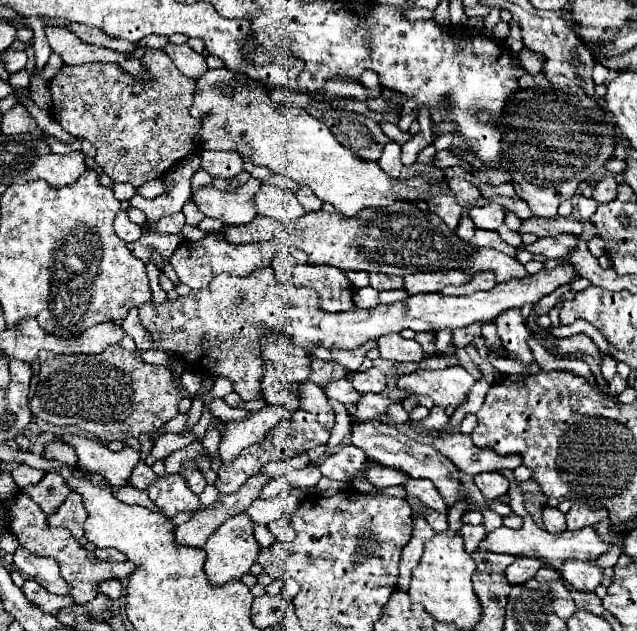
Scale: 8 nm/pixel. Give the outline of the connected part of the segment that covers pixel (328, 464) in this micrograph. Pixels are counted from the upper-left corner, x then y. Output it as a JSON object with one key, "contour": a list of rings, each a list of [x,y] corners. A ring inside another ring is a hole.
{"contour":[[[344,446],[340,448],[340,452],[328,456],[318,468],[322,476],[330,480],[348,480],[360,470],[364,462],[366,462],[366,454],[362,454],[362,450],[358,450],[356,446]]]}

